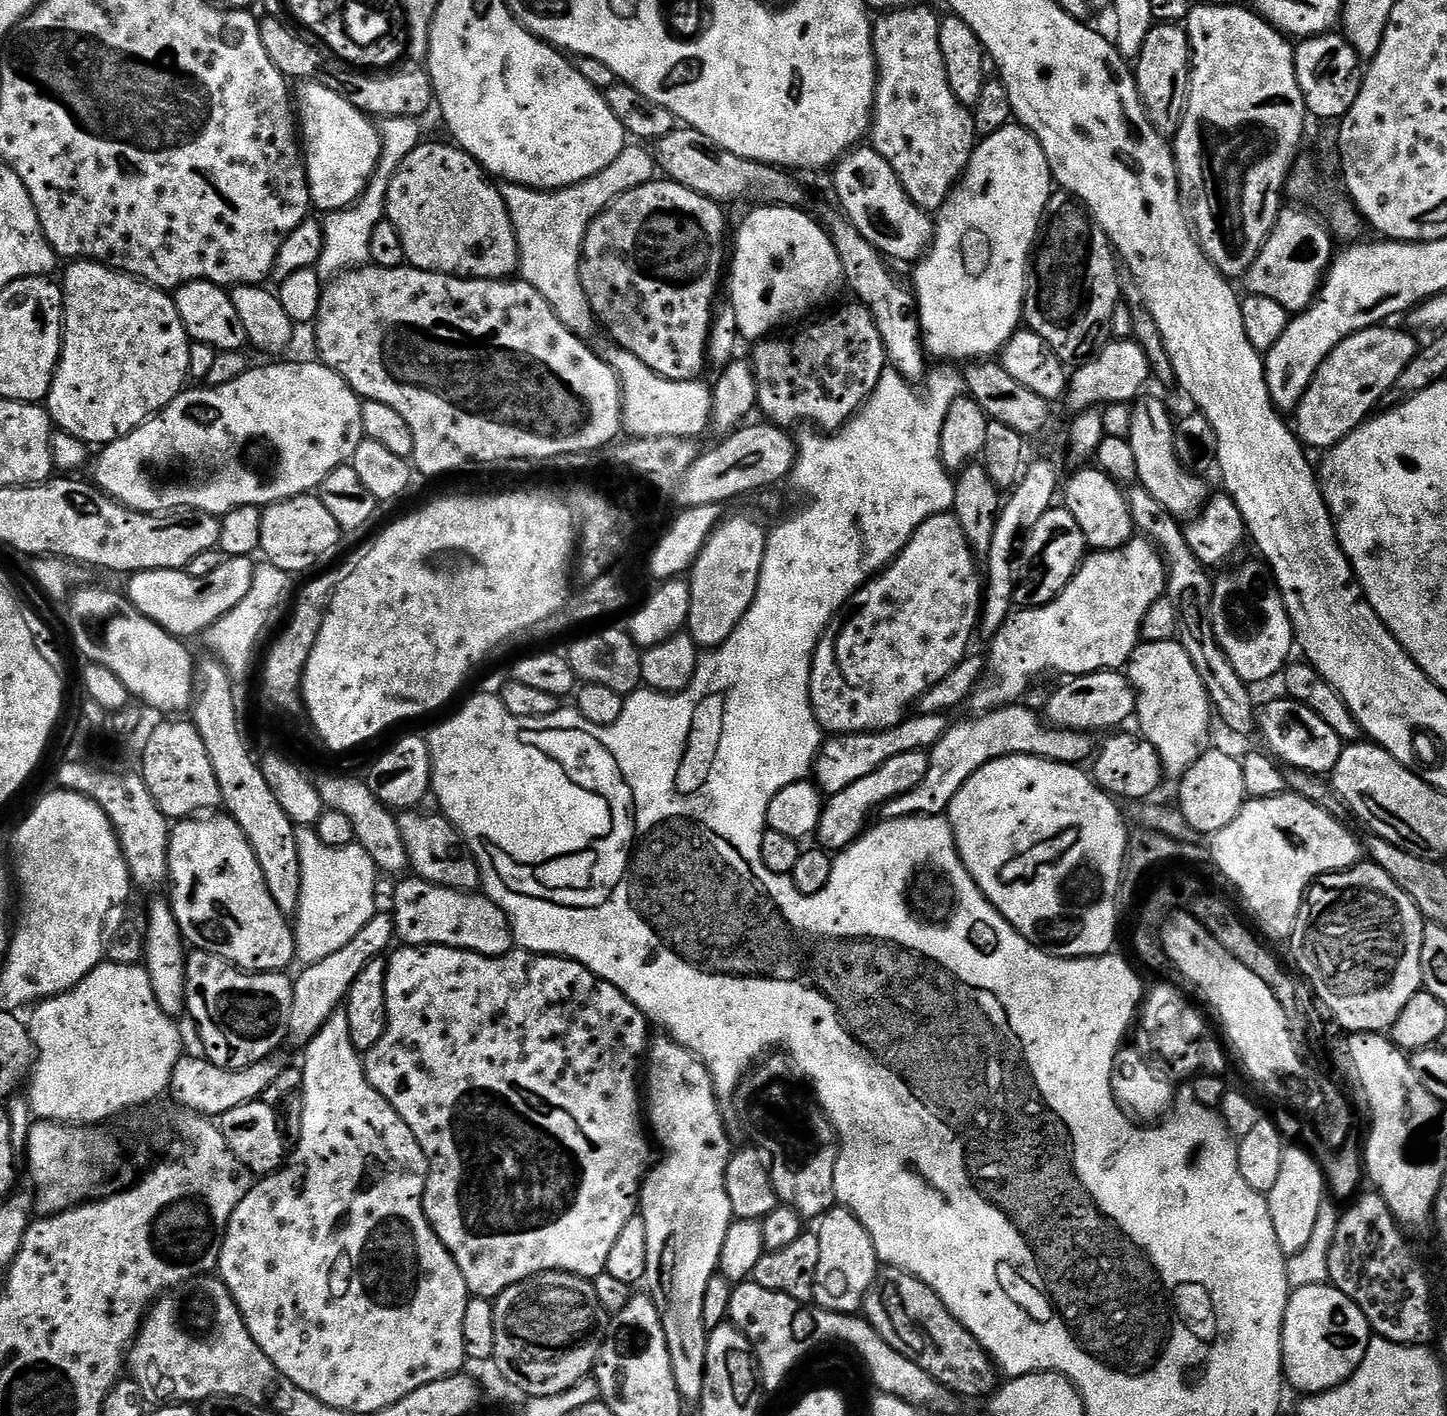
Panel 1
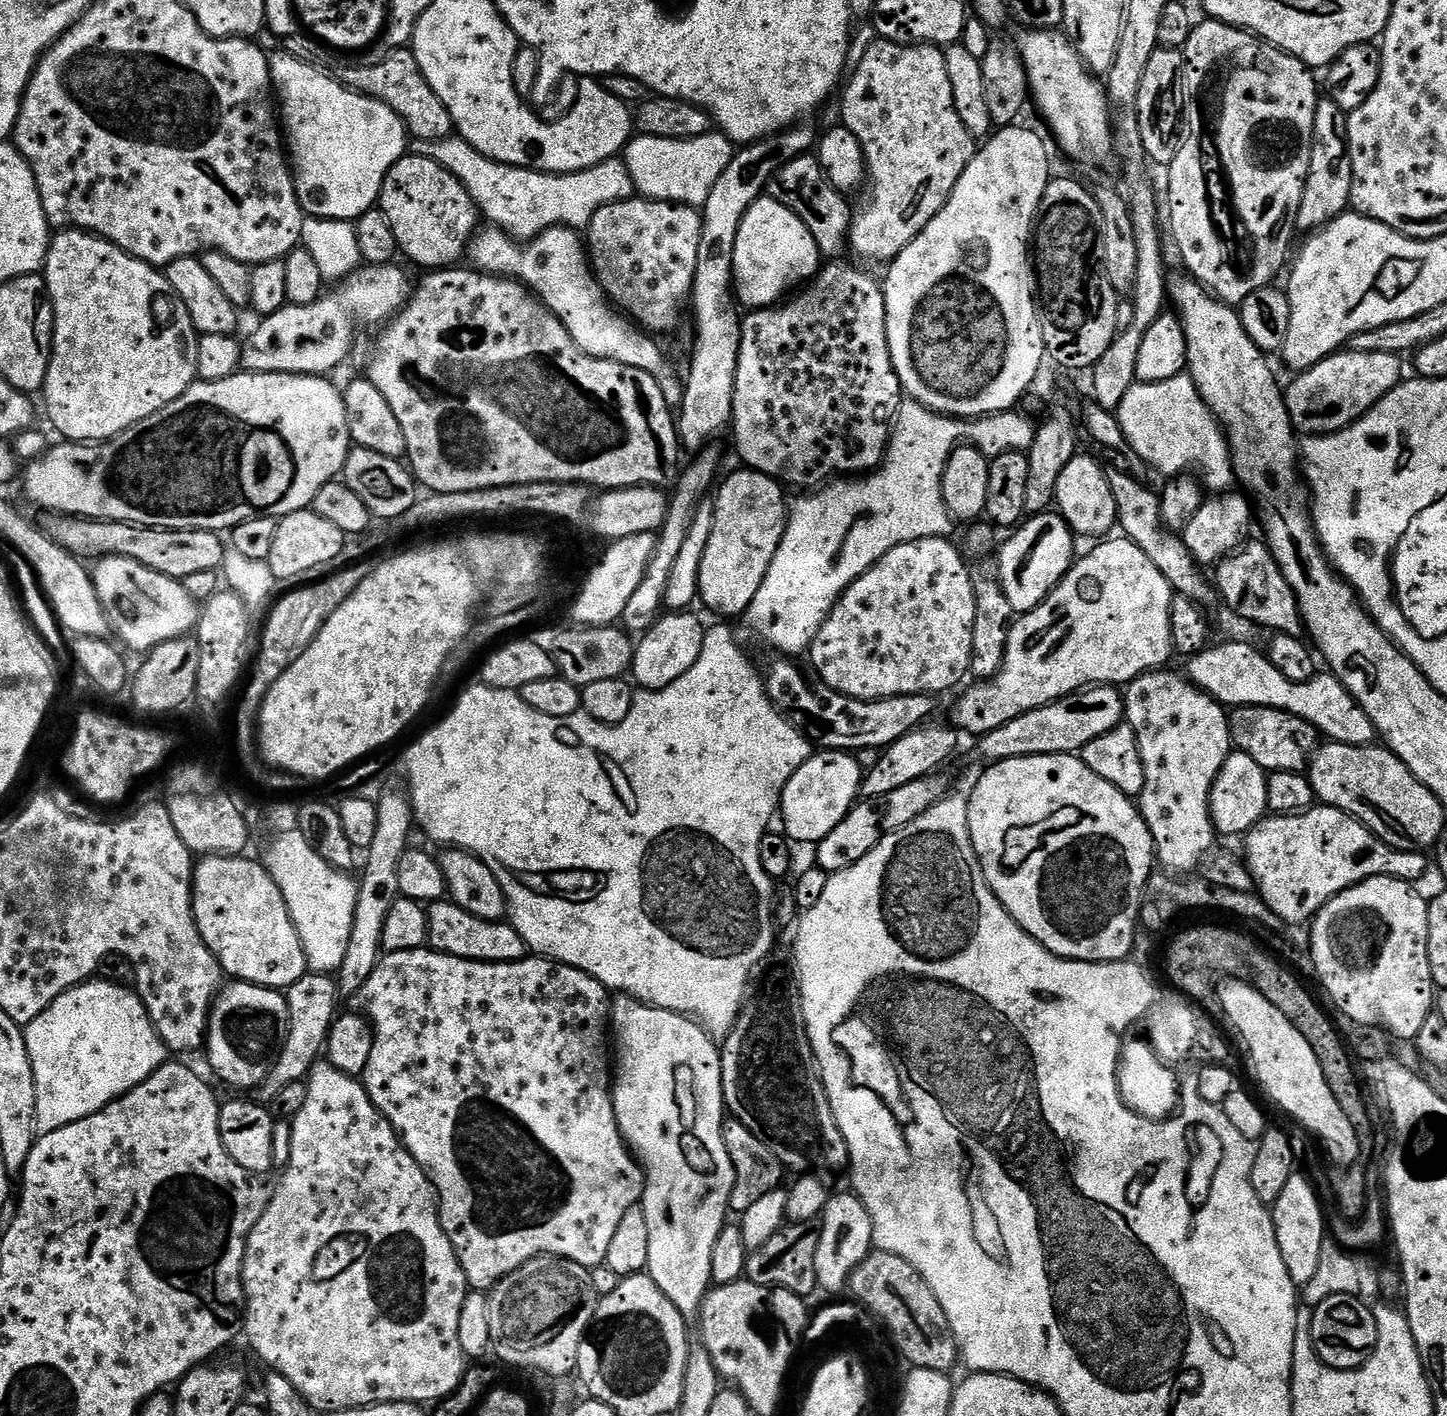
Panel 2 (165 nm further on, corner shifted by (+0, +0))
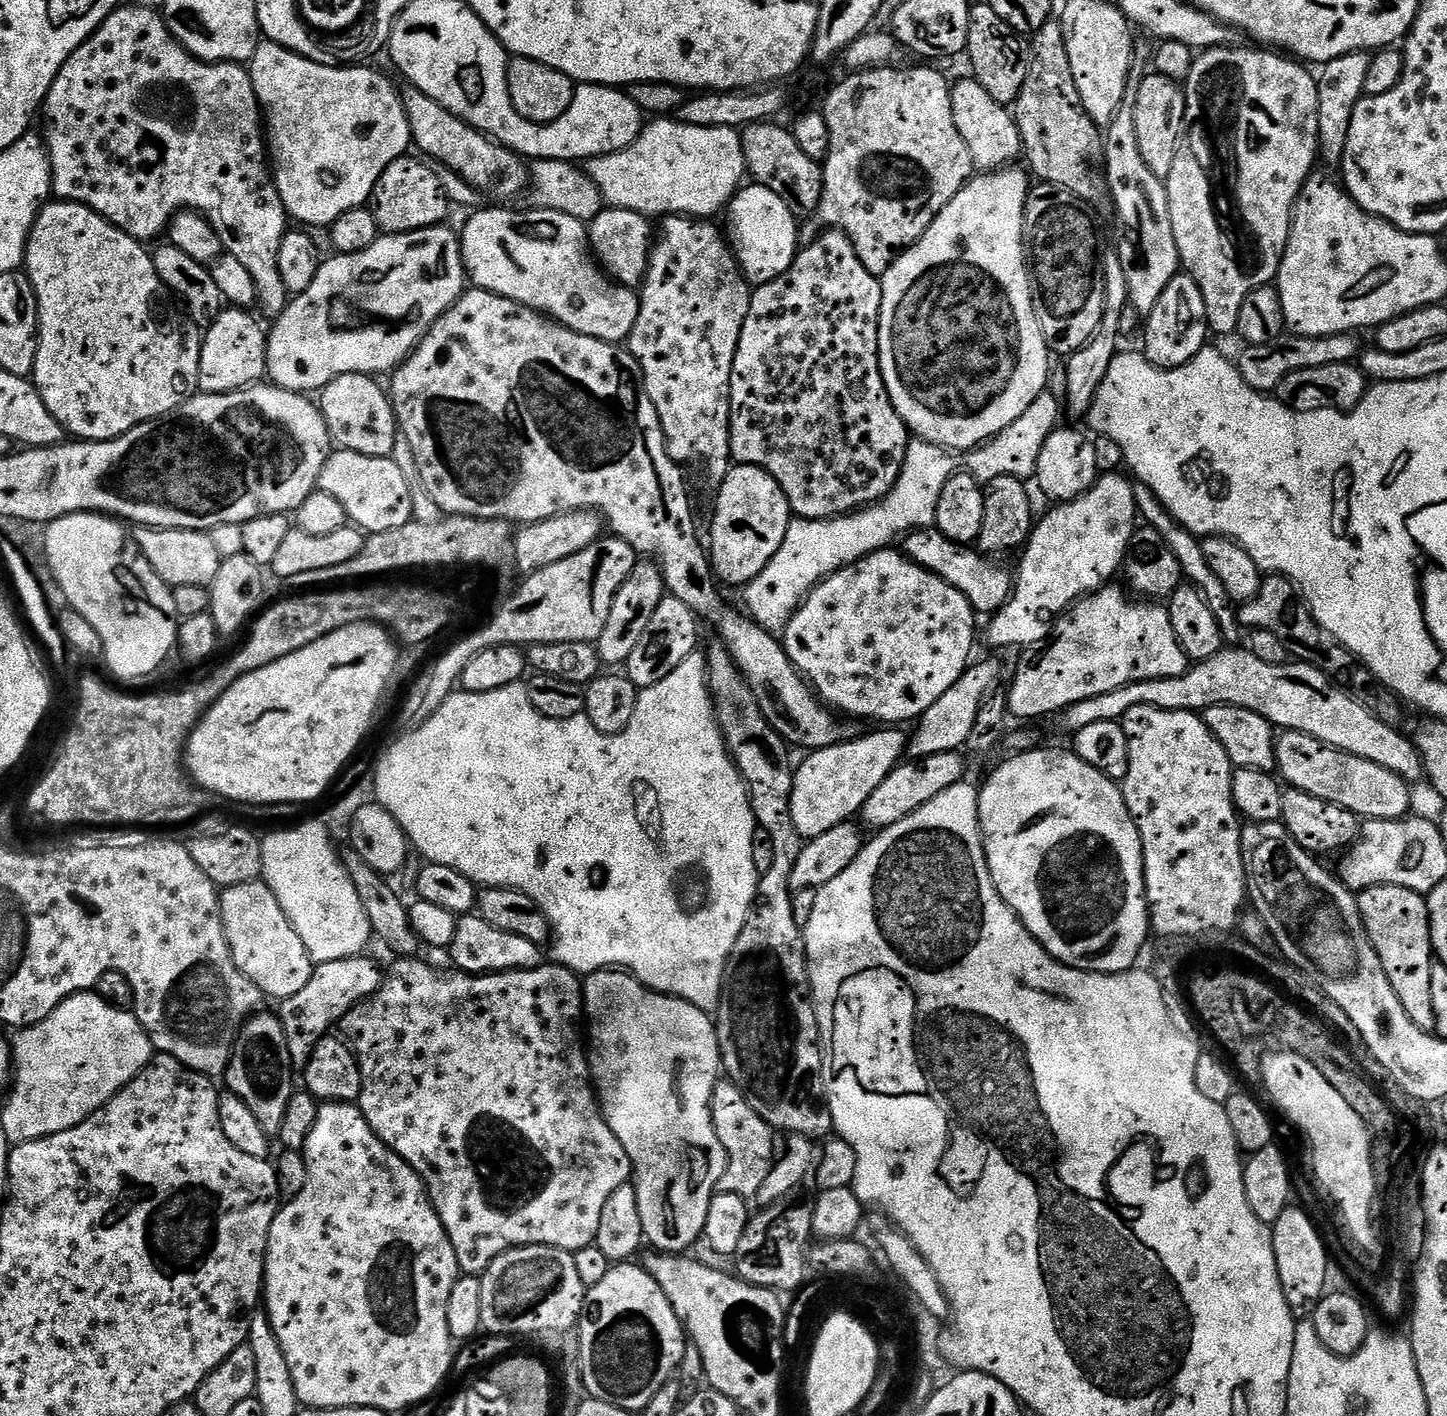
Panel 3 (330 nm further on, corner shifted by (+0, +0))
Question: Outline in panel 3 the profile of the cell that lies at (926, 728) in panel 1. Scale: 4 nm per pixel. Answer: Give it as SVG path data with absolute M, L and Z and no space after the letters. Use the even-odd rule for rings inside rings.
M1112 587L1099 588L1089 596L1077 600L1056 621L1052 635L1043 644L1028 646L1021 651L1024 653L1016 664L1016 681L1013 682L1012 689L1007 689L1006 692L1008 710L1013 717L1036 720L1039 716L1050 715L1051 712L1060 714L1072 704L1094 698L1098 694L1106 694L1110 690L1124 688L1139 680L1170 678L1188 671L1190 661L1174 634L1167 607L1160 602L1141 602L1136 598L1128 600L1129 593L1123 587Z

